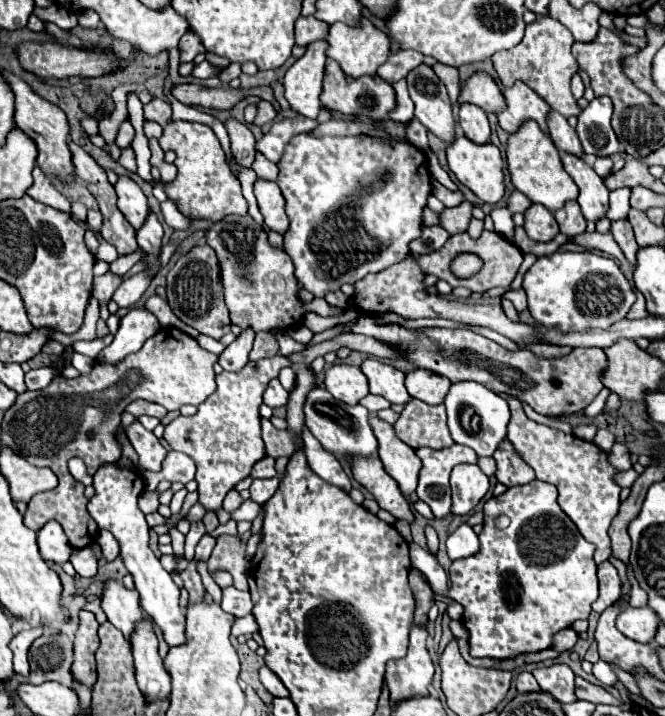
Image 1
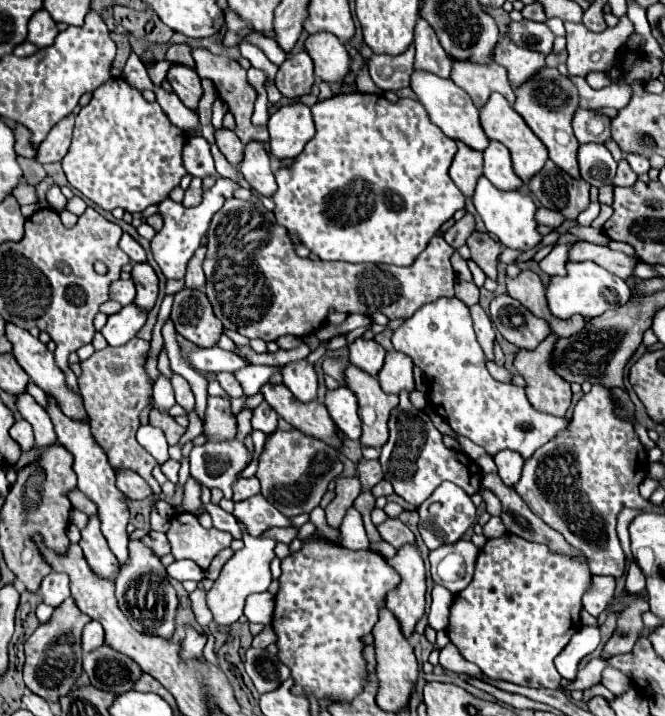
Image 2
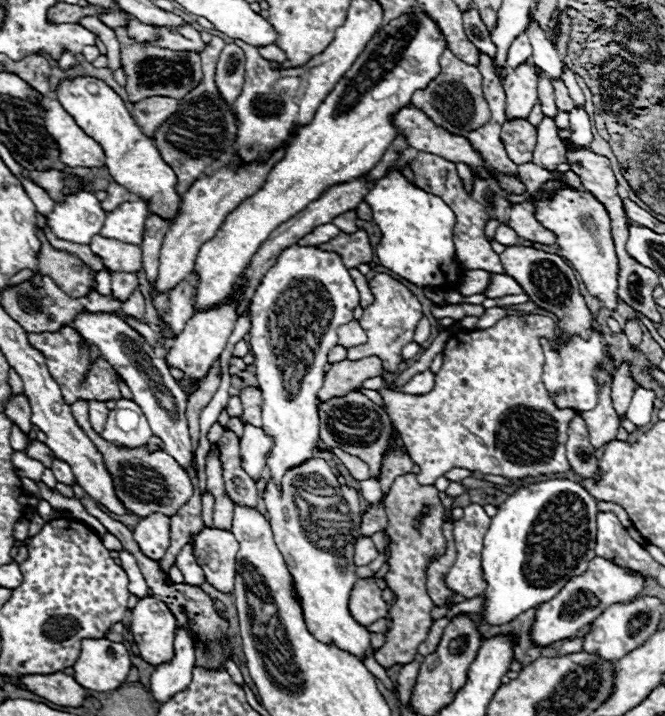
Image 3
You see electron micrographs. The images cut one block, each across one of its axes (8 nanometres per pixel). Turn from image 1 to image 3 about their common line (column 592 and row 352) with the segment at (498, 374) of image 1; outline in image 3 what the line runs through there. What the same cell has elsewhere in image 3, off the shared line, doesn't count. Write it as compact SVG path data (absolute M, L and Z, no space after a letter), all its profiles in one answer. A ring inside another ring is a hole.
M376 274L372 280L368 280L370 292L374 294L374 302L364 308L364 316L360 318L360 326L366 330L366 344L348 348L348 358L350 360L360 360L366 356L378 356L382 358L382 362L386 362L386 372L394 372L400 358L400 350L412 342L414 330L420 322L422 314L422 306L418 302L418 298L398 280L394 280L388 274Z

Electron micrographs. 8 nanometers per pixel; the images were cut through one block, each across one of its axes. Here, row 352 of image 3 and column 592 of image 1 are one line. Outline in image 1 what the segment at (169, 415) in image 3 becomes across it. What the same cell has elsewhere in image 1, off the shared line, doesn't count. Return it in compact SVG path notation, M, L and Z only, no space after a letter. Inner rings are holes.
M594 98L588 108L578 116L576 134L580 138L584 154L590 156L614 156L620 152L620 142L610 126L612 102L610 98Z

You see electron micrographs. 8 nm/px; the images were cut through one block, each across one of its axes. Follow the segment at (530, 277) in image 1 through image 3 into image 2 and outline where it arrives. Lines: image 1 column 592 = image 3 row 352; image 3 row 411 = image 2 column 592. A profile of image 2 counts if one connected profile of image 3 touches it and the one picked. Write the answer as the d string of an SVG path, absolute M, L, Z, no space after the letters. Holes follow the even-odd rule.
M568 262L566 264L566 276L552 276L550 284L546 286L546 300L548 308L556 318L570 318L574 314L582 314L584 318L596 318L604 314L606 310L624 306L630 300L630 288L626 282L604 268L600 268L594 262Z

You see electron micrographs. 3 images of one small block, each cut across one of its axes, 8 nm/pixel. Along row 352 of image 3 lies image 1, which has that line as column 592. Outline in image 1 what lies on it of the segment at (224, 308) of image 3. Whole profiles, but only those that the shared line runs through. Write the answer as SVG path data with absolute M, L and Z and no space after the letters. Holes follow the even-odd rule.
M562 154L562 164L580 190L578 204L582 208L584 218L596 222L608 210L608 188L604 186L602 178L592 170L592 166L576 158L574 154Z

